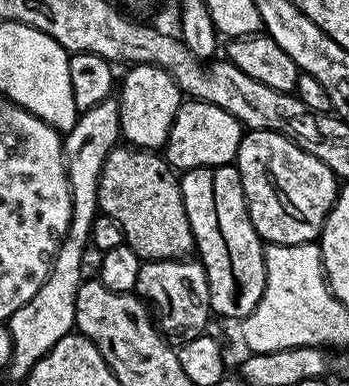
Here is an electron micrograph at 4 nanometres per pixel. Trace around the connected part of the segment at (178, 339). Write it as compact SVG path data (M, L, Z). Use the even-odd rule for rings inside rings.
M193 257L142 262L136 294L151 308L152 318L170 345L195 341L211 321L209 282L205 267Z

